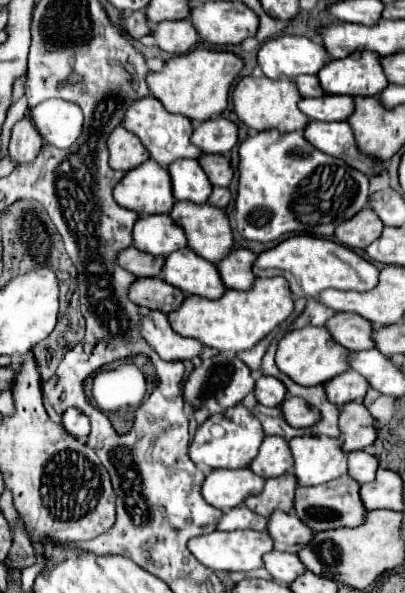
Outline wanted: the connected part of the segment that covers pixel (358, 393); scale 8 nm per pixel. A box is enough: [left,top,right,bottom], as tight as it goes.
[325,370,369,408]

